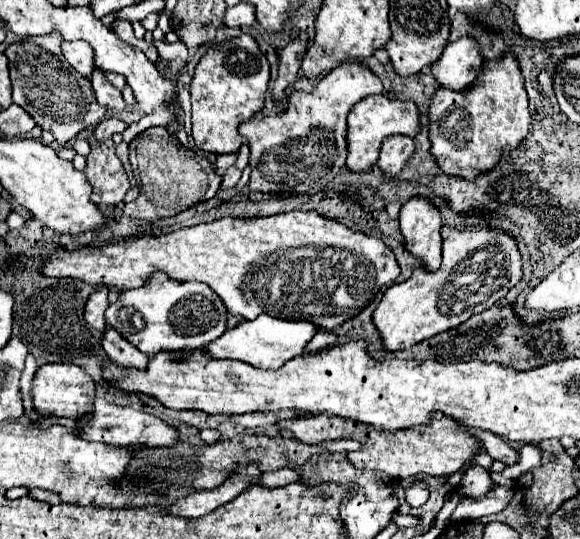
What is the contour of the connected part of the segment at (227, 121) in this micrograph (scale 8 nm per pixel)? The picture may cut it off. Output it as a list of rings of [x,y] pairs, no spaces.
[[[250,34],[236,36],[232,40],[226,40],[222,44],[214,44],[208,48],[208,52],[200,58],[192,84],[190,84],[190,94],[192,94],[192,136],[198,148],[212,152],[212,154],[228,154],[228,152],[238,152],[242,146],[242,136],[238,134],[238,126],[244,120],[250,120],[258,110],[264,106],[264,92],[268,90],[268,80],[270,80],[270,68],[266,56],[260,52],[256,40]]]

